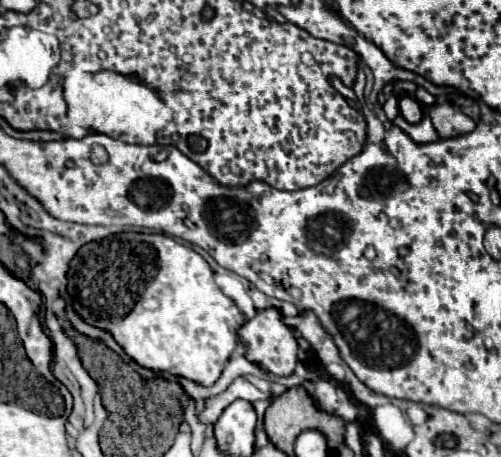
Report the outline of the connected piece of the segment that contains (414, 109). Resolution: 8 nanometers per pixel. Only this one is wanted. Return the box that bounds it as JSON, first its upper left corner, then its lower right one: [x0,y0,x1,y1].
[400,95,422,123]

